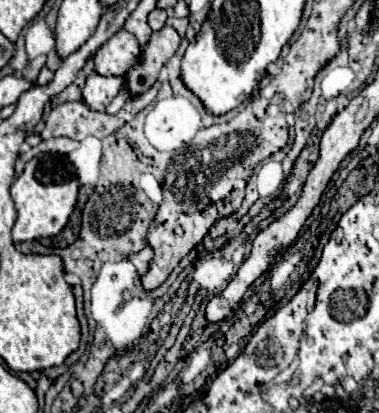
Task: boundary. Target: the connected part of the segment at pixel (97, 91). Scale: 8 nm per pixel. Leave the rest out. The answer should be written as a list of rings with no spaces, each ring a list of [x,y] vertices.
[[[93,73],[87,77],[83,89],[83,101],[95,111],[105,111],[105,107],[117,97],[121,85],[123,77],[103,77],[99,73]]]

